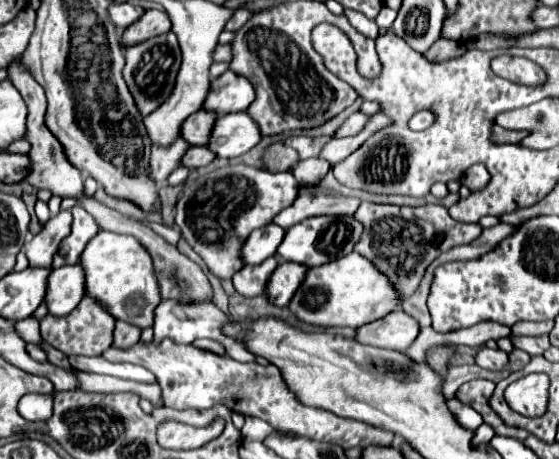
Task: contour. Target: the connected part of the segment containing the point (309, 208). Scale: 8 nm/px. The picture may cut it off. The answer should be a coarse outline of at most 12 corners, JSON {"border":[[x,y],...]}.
{"border":[[337,196],[299,198],[273,224],[285,230],[311,216],[353,214],[361,200]]}

